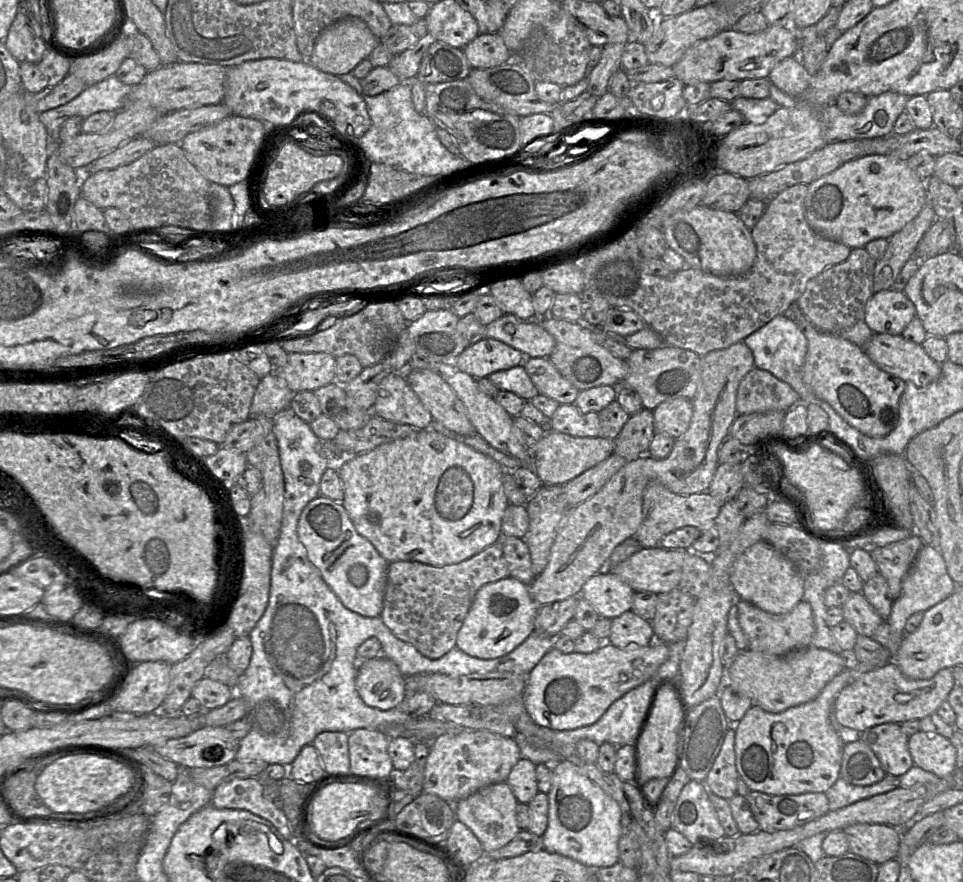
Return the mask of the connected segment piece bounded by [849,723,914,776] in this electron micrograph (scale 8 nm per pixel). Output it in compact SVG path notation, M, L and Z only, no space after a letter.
M884 723L861 733L851 733L849 738L859 738L877 756L887 775L901 776L913 765L908 747L908 737L900 724Z

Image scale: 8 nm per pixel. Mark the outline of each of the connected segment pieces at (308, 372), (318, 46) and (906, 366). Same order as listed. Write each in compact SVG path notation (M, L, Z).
M326 352L289 353L286 364L274 369L293 392L315 391L336 379L336 358Z
M347 16L328 26L319 34L308 62L325 73L341 76L351 73L362 60L368 58L378 43L379 39L363 20Z
M874 334L863 349L871 361L881 370L893 375L894 377L900 378L903 381L911 381L918 387L923 387L935 382L941 376L941 364L929 357L921 344L907 341L902 335Z

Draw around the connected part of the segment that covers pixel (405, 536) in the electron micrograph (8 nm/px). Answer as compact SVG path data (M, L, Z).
M434 429L415 430L406 438L382 444L370 451L355 456L348 456L337 463L337 471L344 489L344 498L341 503L356 531L371 542L388 563L395 561L417 561L435 567L443 567L471 558L502 538L502 518L510 504L504 493L502 483L503 473L506 470L491 457Z

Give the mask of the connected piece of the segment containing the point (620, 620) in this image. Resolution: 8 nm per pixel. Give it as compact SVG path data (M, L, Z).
M626 611L611 620L611 632L607 639L613 646L627 648L630 644L647 646L655 639L650 621L633 611Z

